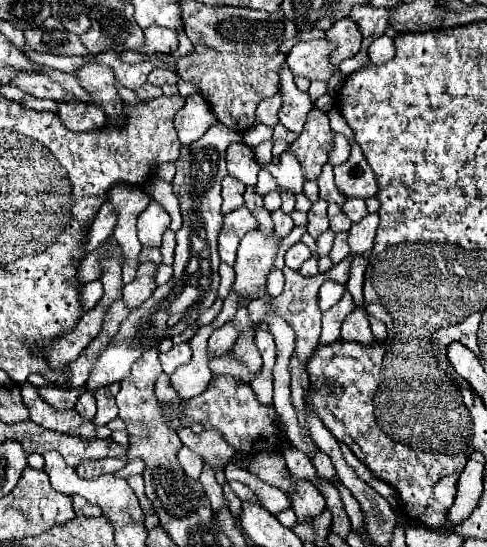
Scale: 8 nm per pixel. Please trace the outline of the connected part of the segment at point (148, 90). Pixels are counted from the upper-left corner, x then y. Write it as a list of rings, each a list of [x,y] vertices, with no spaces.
[[[145,82],[145,84],[143,84],[141,88],[137,88],[135,92],[137,92],[137,96],[139,96],[141,100],[151,100],[151,98],[159,98],[159,96],[163,94],[159,86],[153,86],[153,84],[149,84],[149,82]]]

